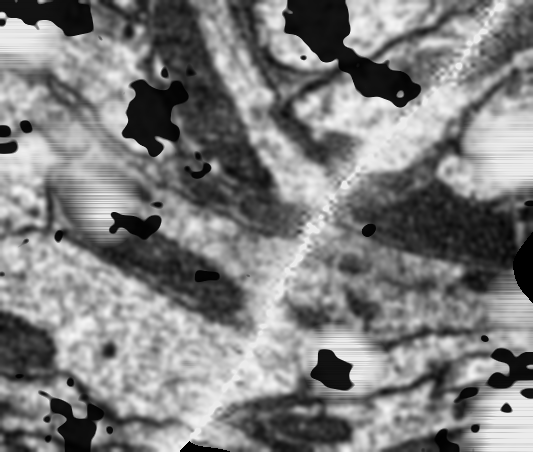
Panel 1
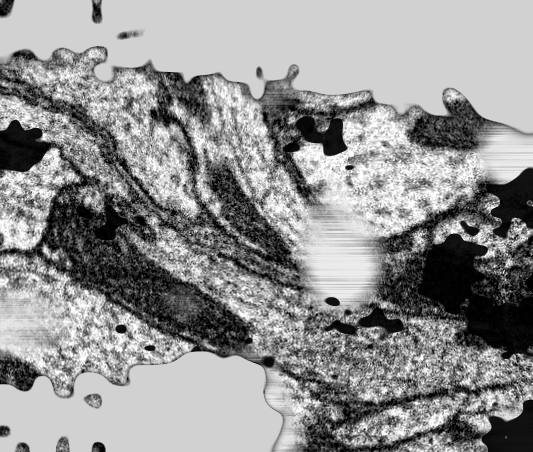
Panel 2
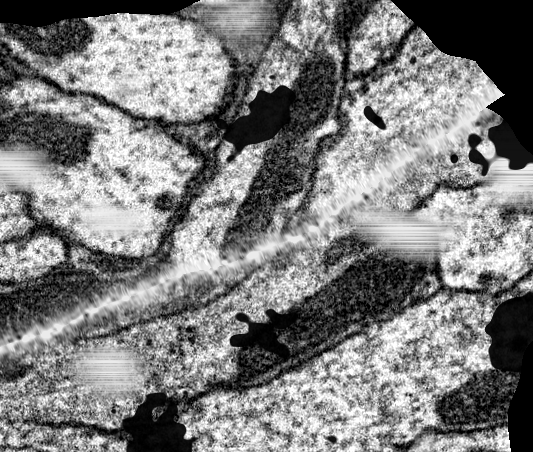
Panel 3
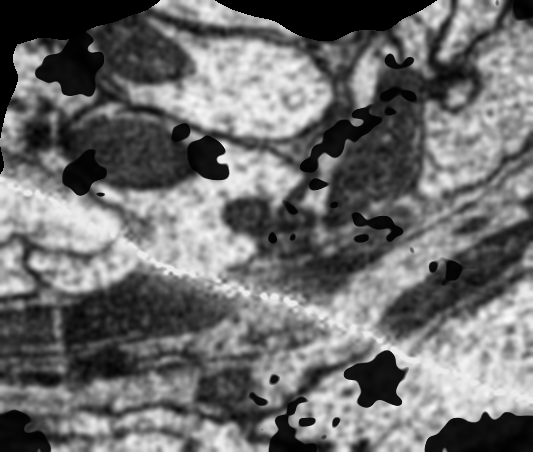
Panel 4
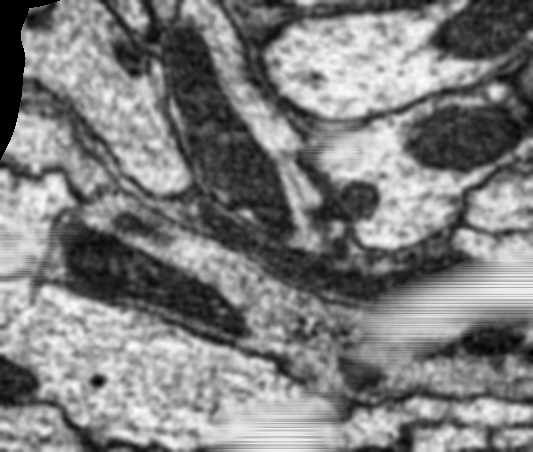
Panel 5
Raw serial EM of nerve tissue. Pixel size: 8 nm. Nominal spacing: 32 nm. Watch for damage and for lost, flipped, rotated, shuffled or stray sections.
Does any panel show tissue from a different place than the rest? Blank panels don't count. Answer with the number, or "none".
none

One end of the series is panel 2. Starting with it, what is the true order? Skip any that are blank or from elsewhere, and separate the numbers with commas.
2, 3, 1, 5, 4

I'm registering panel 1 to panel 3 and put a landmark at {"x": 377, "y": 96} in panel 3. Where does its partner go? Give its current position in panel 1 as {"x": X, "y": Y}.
{"x": 115, "y": 40}

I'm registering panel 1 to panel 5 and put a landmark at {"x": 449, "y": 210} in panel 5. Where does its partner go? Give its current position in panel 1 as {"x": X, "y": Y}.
{"x": 438, "y": 135}

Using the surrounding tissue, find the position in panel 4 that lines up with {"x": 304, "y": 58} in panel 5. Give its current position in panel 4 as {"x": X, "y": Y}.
{"x": 294, "y": 84}

